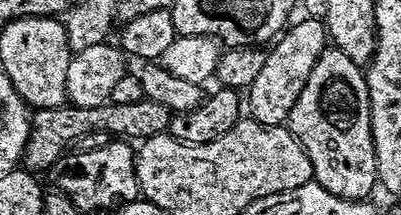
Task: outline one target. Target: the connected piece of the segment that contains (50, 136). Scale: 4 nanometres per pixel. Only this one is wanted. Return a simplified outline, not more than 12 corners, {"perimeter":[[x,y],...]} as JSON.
{"perimeter":[[157,102],[34,113],[28,169],[55,164],[85,134],[142,142],[166,132]]}

